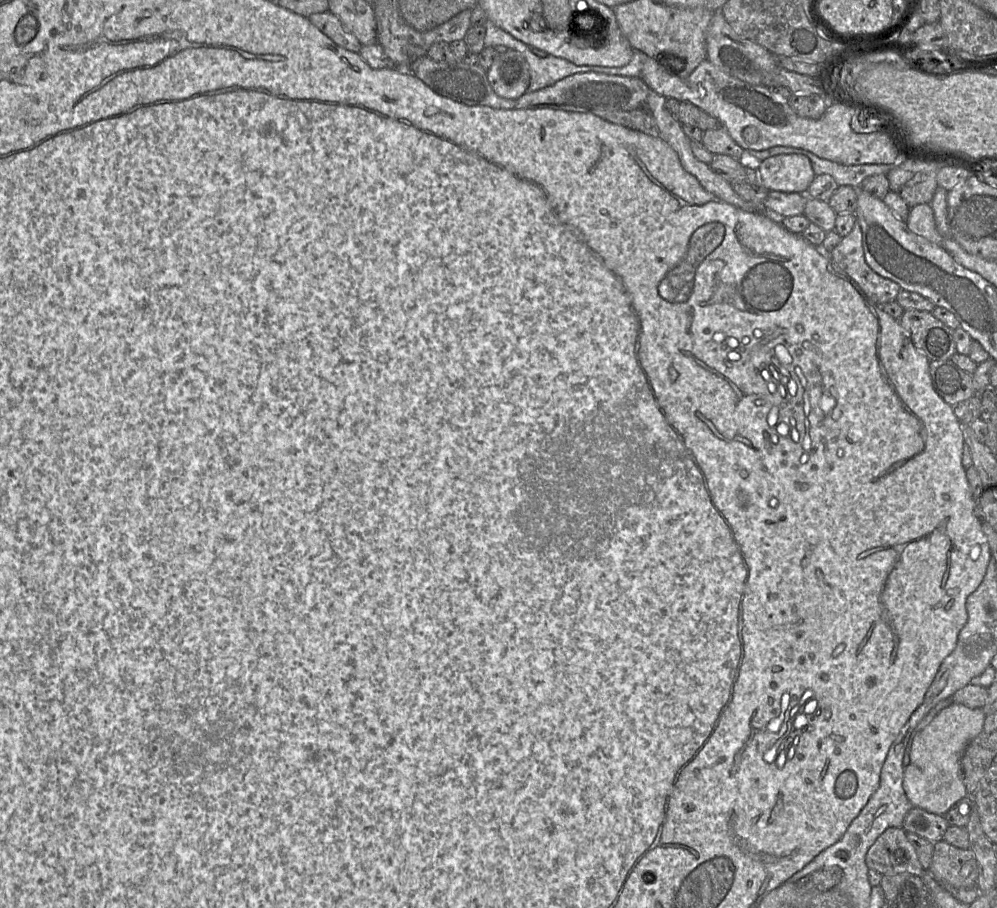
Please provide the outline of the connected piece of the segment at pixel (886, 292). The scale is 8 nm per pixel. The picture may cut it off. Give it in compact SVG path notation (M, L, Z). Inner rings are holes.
M858 220L852 231L842 237L829 256L833 263L851 277L876 304L883 305L896 300L902 288L896 282L877 274L866 263L862 230Z

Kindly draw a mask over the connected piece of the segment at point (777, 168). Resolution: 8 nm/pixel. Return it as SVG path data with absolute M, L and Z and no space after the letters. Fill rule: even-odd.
M782 154L756 164L761 184L769 191L806 194L814 174L808 157Z

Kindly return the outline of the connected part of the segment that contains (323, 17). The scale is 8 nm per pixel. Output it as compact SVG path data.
M331 12L312 14L308 20L338 46L350 52L359 53L361 43Z

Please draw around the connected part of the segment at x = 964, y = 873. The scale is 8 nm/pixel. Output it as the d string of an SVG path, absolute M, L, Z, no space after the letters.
M945 841L934 843L928 871L944 888L977 887L978 868L973 851L959 849Z

